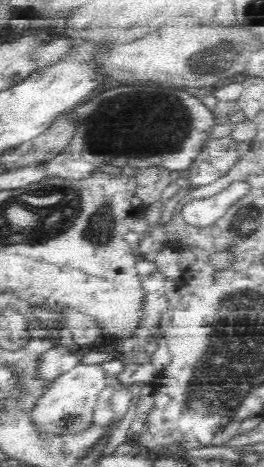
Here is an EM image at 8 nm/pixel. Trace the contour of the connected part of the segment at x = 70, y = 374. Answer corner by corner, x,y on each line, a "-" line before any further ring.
76,364
72,369
54,377
42,389
42,395
38,395
34,406
26,413
26,419
30,426
40,436
52,436
61,438
81,434
94,425
94,410
99,399
100,392
107,383
104,370
94,365

